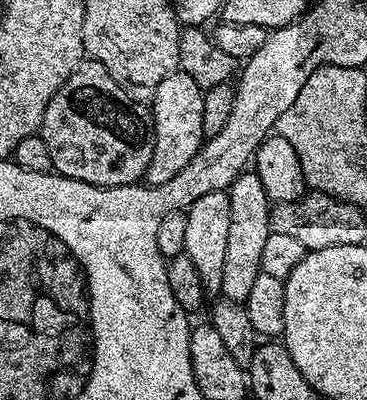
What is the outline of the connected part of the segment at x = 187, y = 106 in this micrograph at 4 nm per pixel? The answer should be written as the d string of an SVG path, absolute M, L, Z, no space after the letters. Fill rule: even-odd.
M178 69L174 74L166 74L150 95L149 109L151 125L155 127L155 139L153 154L145 173L146 185L156 186L173 180L173 176L177 176L177 172L181 172L181 168L185 168L185 164L197 156L205 141L201 124L203 92L193 76Z

